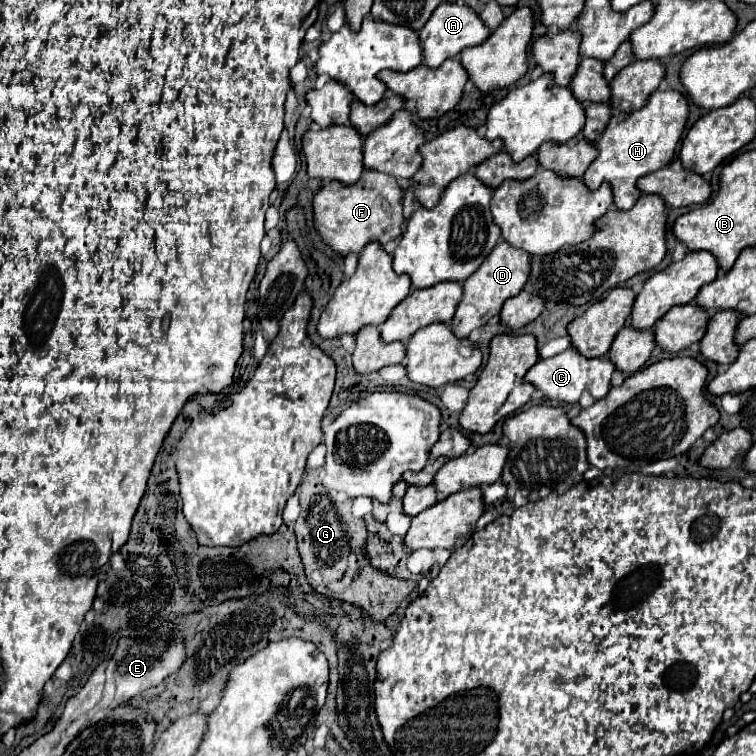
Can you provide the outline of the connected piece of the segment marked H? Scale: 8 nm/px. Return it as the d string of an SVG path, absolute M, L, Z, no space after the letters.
M654 91L646 101L646 105L630 115L614 111L602 137L596 141L598 155L586 169L582 181L588 183L590 189L600 187L602 181L610 183L616 209L628 211L640 197L636 181L670 163L676 145L682 139L686 121L688 121L688 101L678 91Z

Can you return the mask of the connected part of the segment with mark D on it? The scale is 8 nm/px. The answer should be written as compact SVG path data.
M506 241L498 243L498 247L492 249L488 259L484 259L484 263L480 265L480 271L476 271L476 275L472 275L472 279L466 279L462 283L464 295L462 295L462 299L456 307L456 315L450 323L452 333L458 339L466 339L474 329L486 325L486 321L490 317L500 313L506 299L510 299L522 291L524 283L528 281L528 275L530 275L530 255L526 251L516 251L516 247L512 247Z

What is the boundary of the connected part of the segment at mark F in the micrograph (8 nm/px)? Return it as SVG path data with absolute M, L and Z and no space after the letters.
M364 171L354 185L330 181L312 199L314 227L324 245L342 257L348 253L360 253L370 241L386 245L402 235L402 199L404 191L398 181L380 171Z

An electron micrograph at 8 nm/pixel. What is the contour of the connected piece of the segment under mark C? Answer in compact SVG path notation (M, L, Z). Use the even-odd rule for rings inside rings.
M566 349L550 359L540 359L524 377L524 383L534 385L542 391L546 401L562 401L562 403L578 403L580 395L588 391L596 401L602 399L610 389L610 375L614 373L614 365L606 357L586 359L576 349Z

